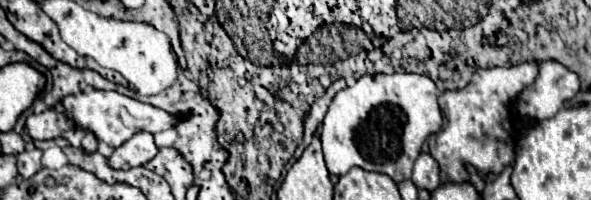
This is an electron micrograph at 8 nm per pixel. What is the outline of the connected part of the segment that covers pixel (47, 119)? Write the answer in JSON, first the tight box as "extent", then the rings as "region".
{"extent":[26,110,72,140],"region":[[[46,110],[42,114],[30,114],[26,118],[26,128],[32,140],[52,140],[58,138],[64,130],[72,128],[72,120],[66,114],[56,110]]]}

